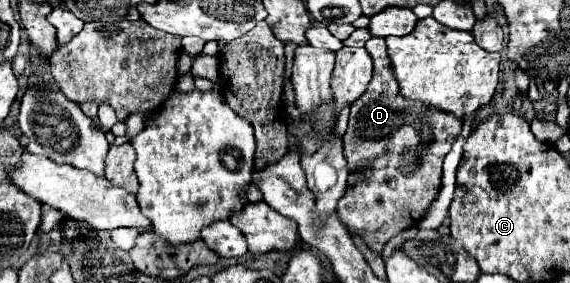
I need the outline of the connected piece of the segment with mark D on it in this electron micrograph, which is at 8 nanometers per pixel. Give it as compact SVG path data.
M372 37L365 44L365 49L374 59L374 77L366 93L360 99L356 99L350 107L350 121L344 135L344 155L348 159L350 173L346 195L340 199L336 213L340 221L352 233L360 235L372 251L382 253L384 245L392 237L410 227L416 227L428 215L442 187L442 161L452 149L452 141L462 129L462 119L450 113L428 109L422 103L402 99L398 83L390 71L390 59L386 55L384 39Z

